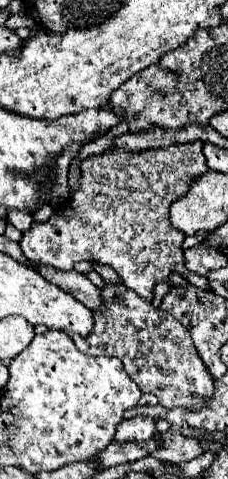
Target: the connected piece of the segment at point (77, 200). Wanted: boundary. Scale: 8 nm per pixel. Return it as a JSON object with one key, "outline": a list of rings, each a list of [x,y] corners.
{"outline":[[[188,142],[158,150],[148,150],[144,154],[114,154],[114,150],[106,150],[104,154],[90,156],[80,162],[80,186],[68,188],[70,202],[66,208],[52,214],[48,222],[32,222],[30,230],[22,234],[20,248],[24,256],[38,264],[50,264],[58,270],[72,270],[72,266],[80,260],[98,262],[114,268],[120,280],[130,286],[138,296],[152,302],[154,300],[154,286],[160,282],[170,282],[170,274],[180,274],[188,284],[198,286],[202,290],[210,290],[208,278],[190,272],[184,264],[182,242],[184,234],[172,226],[170,222],[170,206],[176,202],[194,178],[208,170],[206,158],[202,154],[202,142]]]}

